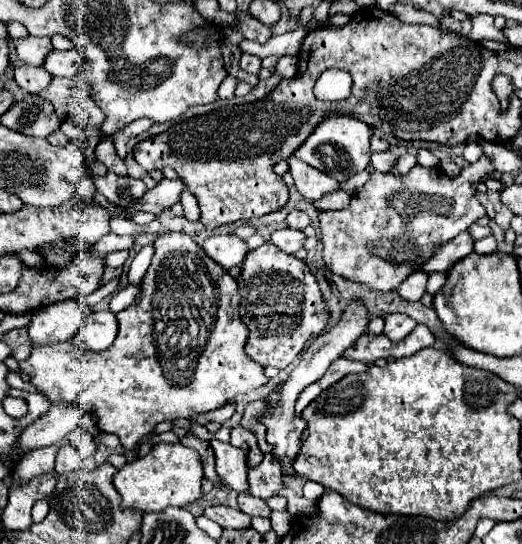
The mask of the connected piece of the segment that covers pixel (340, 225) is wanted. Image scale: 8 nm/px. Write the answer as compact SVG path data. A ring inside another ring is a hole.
M483 155L456 177L449 177L439 167L427 169L421 165L415 165L407 175L371 171L365 187L351 197L349 207L319 213L325 265L333 275L367 287L369 291L395 291L443 243L449 243L485 215L471 183L494 170Z

